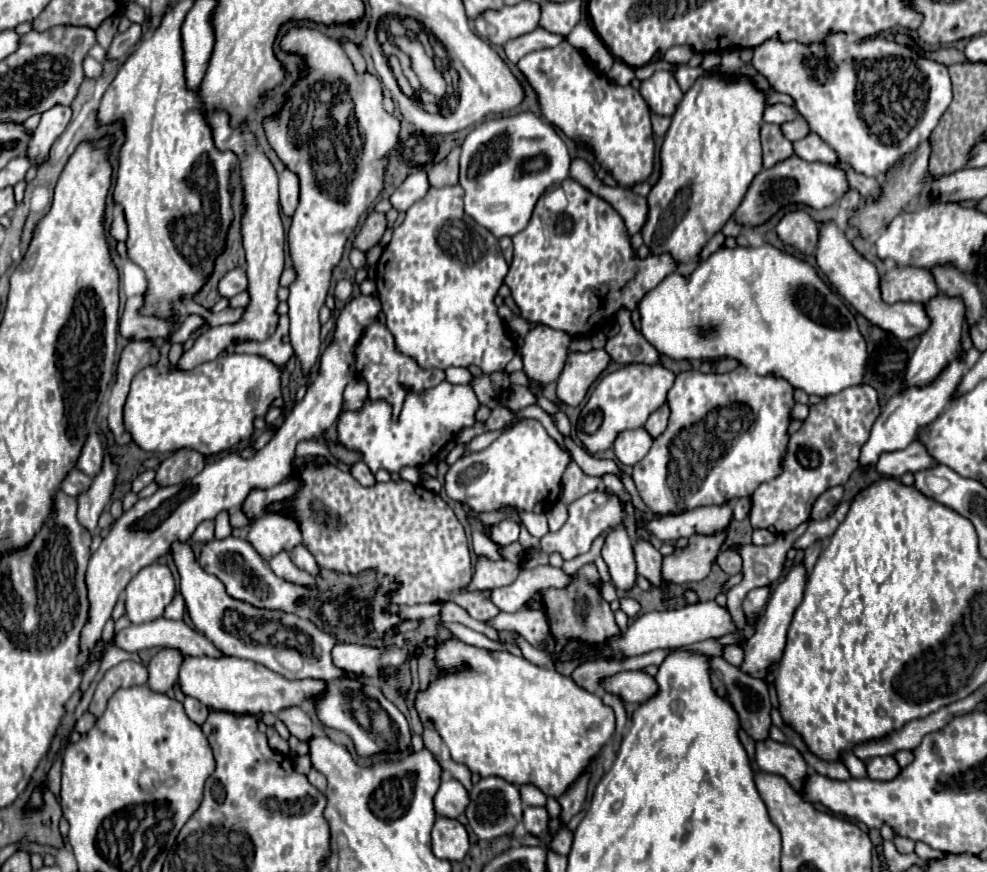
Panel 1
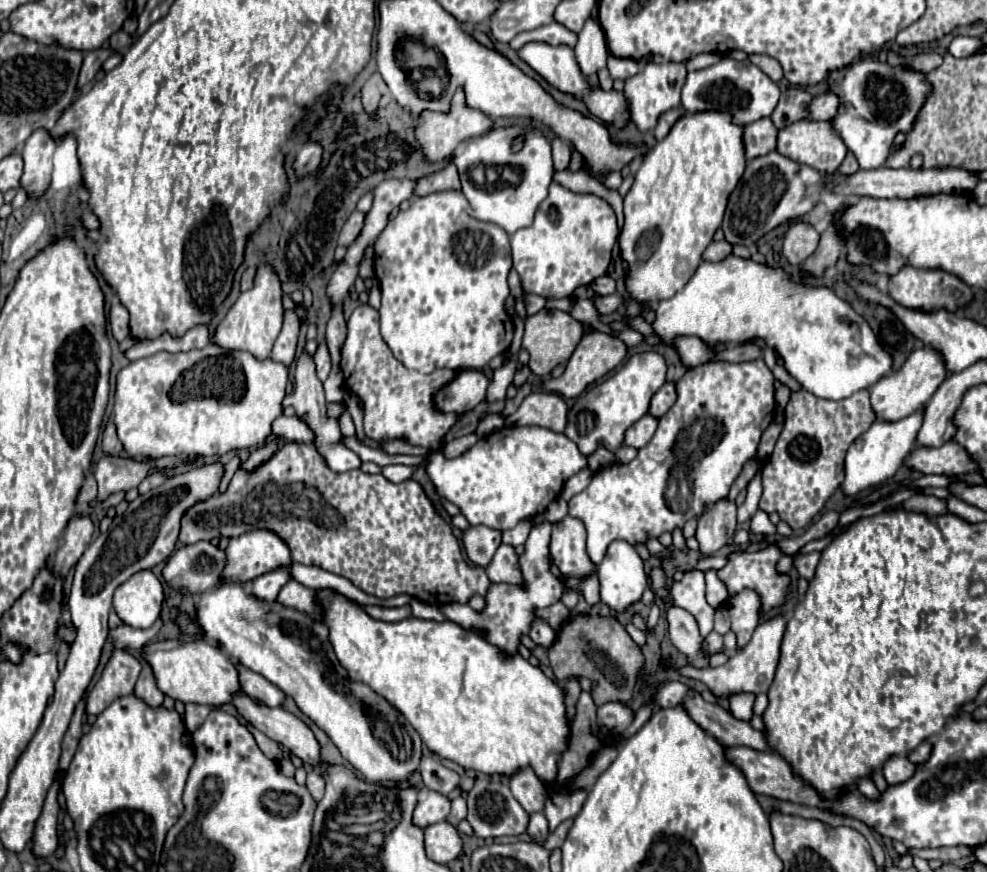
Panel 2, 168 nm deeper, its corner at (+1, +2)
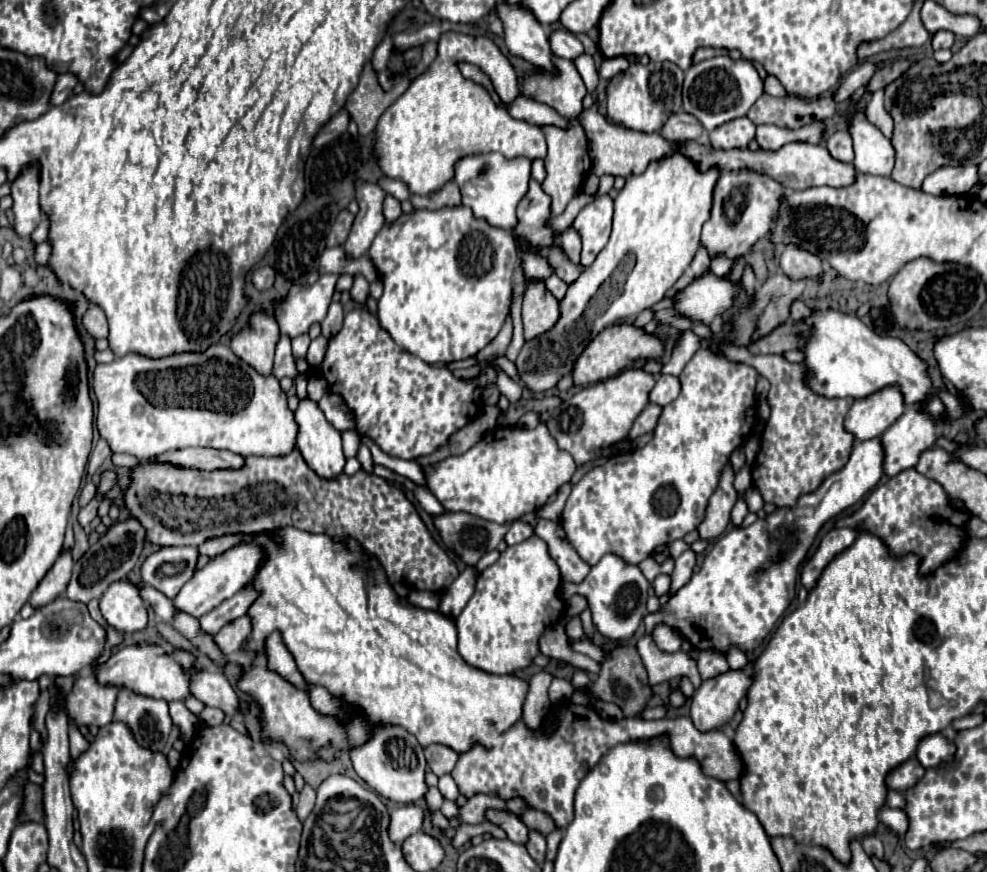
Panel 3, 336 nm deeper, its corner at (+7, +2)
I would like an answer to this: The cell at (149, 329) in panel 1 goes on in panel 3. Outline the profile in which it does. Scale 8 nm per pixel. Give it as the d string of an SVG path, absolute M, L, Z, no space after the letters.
M89 306L87 312L83 314L83 328L93 336L93 338L107 338L107 318L105 312L99 306Z

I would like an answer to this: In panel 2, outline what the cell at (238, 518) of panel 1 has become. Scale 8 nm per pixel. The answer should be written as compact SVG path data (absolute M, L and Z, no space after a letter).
M287 442L281 446L281 450L275 454L275 458L271 458L271 462L265 462L259 470L255 470L255 474L243 474L243 470L237 470L227 492L225 494L219 494L215 498L209 498L207 502L199 502L197 506L193 506L189 512L187 512L187 518L183 518L183 526L181 526L181 534L179 534L179 540L183 544L195 544L199 540L213 540L215 536L229 536L229 538L237 538L241 534L245 534L247 530L257 530L257 528L269 528L273 532L277 532L291 548L291 558L295 562L301 562L301 564L307 564L307 566L319 566L327 572L333 572L337 576L343 576L343 578L349 578L357 588L361 588L363 592L371 594L371 596L377 596L381 600L387 600L387 598L395 598L399 594L407 594L411 598L419 598L421 602L427 602L427 604L449 604L449 602L459 602L459 604L467 604L471 596L479 594L479 596L487 596L487 590L491 586L491 580L487 578L485 570L483 568L473 568L469 566L465 560L463 560L463 554L461 554L461 546L459 546L459 540L455 538L453 530L451 530L451 524L447 524L441 514L437 512L437 508L433 506L433 502L429 500L429 496L425 494L423 486L417 482L417 480L405 480L401 484L393 484L389 482L387 478L383 478L383 474L365 474L361 470L349 470L349 472L333 472L325 458L317 452L317 448L313 444L297 444L297 442Z

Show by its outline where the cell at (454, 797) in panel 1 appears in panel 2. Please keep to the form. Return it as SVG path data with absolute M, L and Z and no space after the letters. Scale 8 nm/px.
M429 790L425 796L421 796L421 800L415 808L415 814L413 814L413 822L417 826L425 828L429 824L447 820L449 812L451 812L451 800L441 792Z

